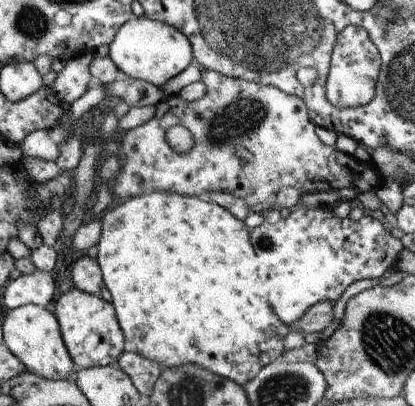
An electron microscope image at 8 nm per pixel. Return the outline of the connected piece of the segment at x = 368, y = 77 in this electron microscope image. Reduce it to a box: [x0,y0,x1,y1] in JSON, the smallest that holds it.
[325,26,381,108]

